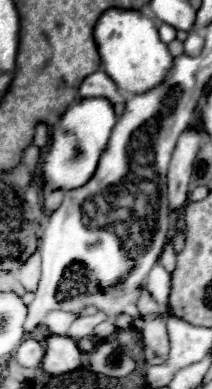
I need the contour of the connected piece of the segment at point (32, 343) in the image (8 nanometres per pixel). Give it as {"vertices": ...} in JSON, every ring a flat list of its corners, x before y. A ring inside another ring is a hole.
{"vertices":[[26,338,16,350,16,360,24,368,38,368,42,358,44,358,44,348,40,346,40,342,32,338]]}

